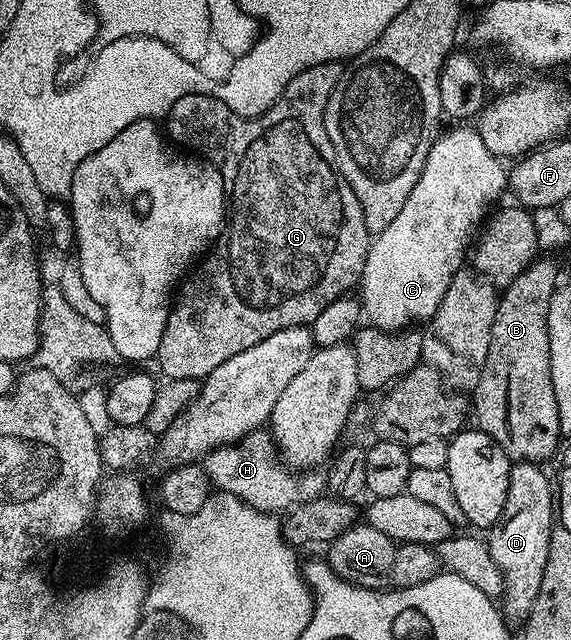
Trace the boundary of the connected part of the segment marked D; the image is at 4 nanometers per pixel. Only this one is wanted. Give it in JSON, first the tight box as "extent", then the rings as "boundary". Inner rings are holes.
{"extent":[486,462,554,622],"boundary":[[[536,462],[513,463],[504,513],[486,536],[490,554],[506,581],[503,611],[519,622],[524,622],[532,613],[532,601],[538,598],[554,527],[554,484],[540,468],[543,467]]]}

